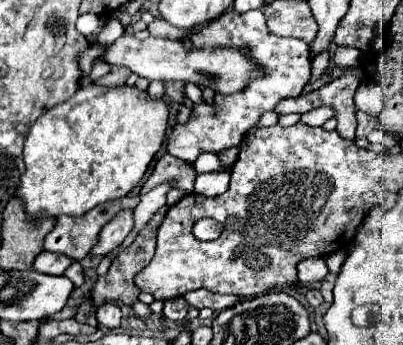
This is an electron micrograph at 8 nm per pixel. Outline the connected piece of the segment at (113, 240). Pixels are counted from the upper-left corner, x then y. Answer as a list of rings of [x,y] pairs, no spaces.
[[[122,210],[120,214],[116,214],[112,218],[112,222],[108,222],[102,232],[100,232],[100,240],[92,250],[92,256],[106,256],[108,252],[112,252],[118,244],[122,244],[122,240],[132,232],[134,228],[134,210]]]

